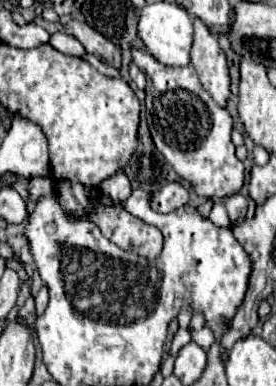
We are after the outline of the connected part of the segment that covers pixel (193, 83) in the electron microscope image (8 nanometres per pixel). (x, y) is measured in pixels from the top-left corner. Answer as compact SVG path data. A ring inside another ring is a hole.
M133 50L133 62L147 76L147 124L157 150L183 180L195 186L199 196L221 200L237 194L245 182L245 168L243 162L235 156L235 146L231 142L233 118L225 108L217 108L209 92L201 86L195 68L159 64L145 50Z

